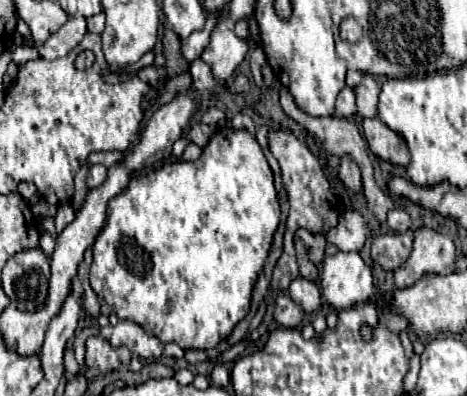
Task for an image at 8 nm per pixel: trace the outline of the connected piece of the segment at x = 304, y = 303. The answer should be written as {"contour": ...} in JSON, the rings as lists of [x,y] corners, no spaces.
{"contour":[[[306,278],[292,280],[288,294],[298,306],[304,308],[304,312],[314,312],[320,306],[320,290],[312,280]]]}

